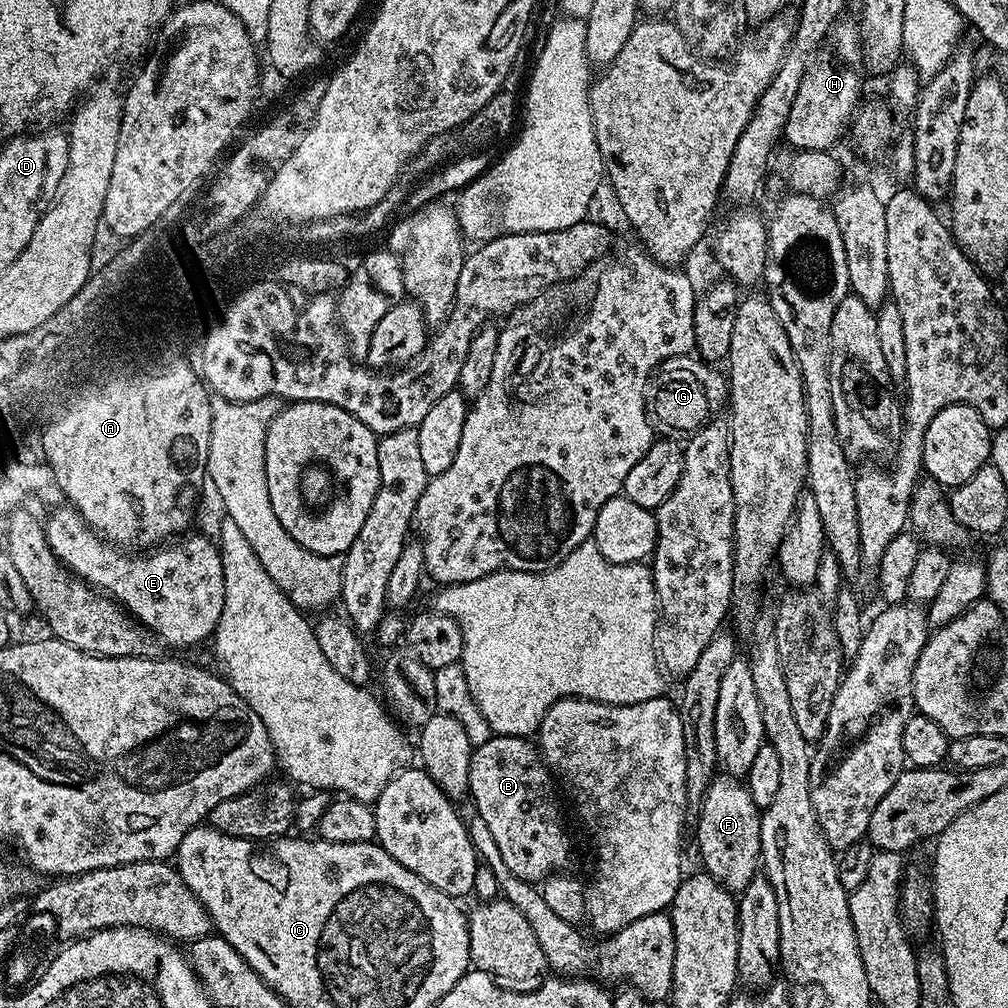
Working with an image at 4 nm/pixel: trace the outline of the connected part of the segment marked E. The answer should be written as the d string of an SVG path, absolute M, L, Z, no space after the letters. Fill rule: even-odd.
M71 506L56 508L43 521L44 536L48 539L50 550L61 564L75 572L81 580L103 590L112 599L123 604L131 616L155 634L157 641L169 644L172 648L192 648L204 639L211 637L218 626L222 614L226 586L222 578L222 558L219 547L204 536L185 535L175 542L165 543L147 554L131 556L131 551L121 550L115 544L109 544L88 525L80 513Z

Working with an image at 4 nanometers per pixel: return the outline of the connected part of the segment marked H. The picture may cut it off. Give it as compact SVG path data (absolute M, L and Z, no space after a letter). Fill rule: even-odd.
M840 18L837 20L836 24L833 25L828 31L828 37L824 39L823 44L820 46L819 52L816 53L815 60L809 64L806 74L802 78L802 86L798 88L798 94L794 98L794 106L790 106L790 118L786 118L786 126L784 127L783 139L785 141L789 140L793 144L793 149L803 150L806 152L826 152L829 151L833 146L831 144L836 144L840 140L840 135L845 135L846 129L851 125L857 111L858 105L861 103L860 100L860 71L865 71L866 68L866 48L862 43L862 33L860 31L859 23L855 19L846 20L847 18Z

